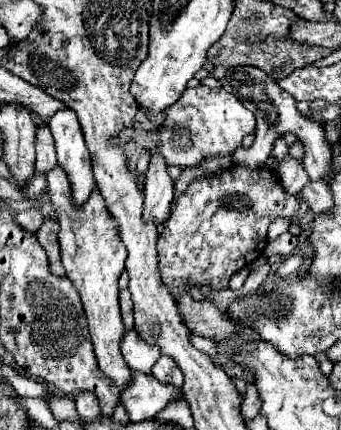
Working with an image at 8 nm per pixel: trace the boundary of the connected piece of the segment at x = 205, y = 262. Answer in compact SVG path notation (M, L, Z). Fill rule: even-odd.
M235 164L223 172L209 174L203 180L193 180L185 194L177 200L177 210L173 218L167 222L167 228L159 234L157 250L159 250L159 266L163 274L163 282L173 296L185 292L185 282L209 284L211 290L227 288L229 276L255 262L265 246L267 246L267 228L277 218L293 218L299 210L299 200L287 194L279 182L279 178L267 168L249 168Z

